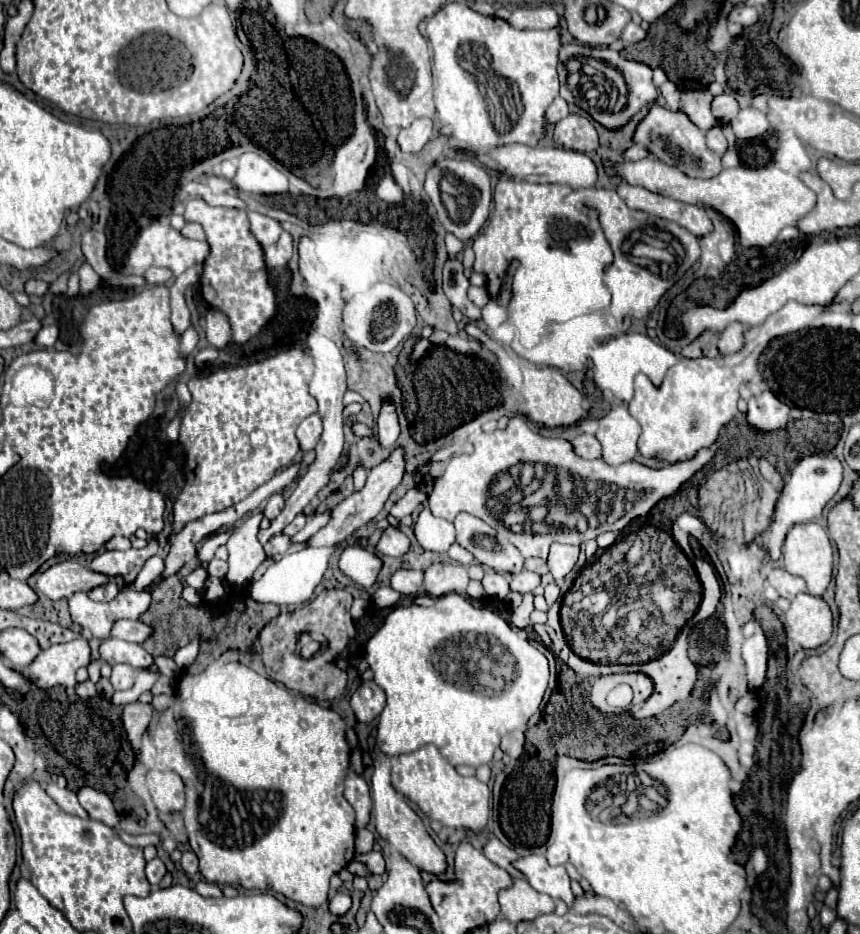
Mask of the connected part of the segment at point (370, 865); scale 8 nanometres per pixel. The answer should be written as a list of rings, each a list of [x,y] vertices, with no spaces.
[[[378,850],[356,854],[354,860],[356,862],[362,862],[372,874],[382,874],[384,872],[384,858],[382,858],[382,854]]]

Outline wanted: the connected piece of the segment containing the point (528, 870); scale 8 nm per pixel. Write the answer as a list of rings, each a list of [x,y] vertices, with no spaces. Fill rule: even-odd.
[[[526,856],[514,862],[518,870],[524,872],[530,886],[542,894],[548,894],[554,900],[564,900],[572,908],[574,894],[570,890],[570,878],[564,866],[550,866],[544,856]]]

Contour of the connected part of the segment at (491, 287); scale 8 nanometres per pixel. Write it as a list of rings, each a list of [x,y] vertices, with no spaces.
[[[500,178],[494,188],[494,212],[484,226],[484,230],[474,238],[474,272],[486,276],[486,290],[496,298],[498,284],[504,282],[504,270],[508,264],[518,258],[520,266],[516,270],[516,288],[512,292],[512,302],[508,306],[508,320],[516,326],[520,334],[520,342],[526,348],[536,346],[542,338],[548,338],[552,324],[562,324],[570,318],[592,314],[592,312],[608,312],[610,294],[604,286],[604,270],[612,264],[610,244],[600,228],[598,212],[588,207],[565,204],[564,196],[574,189],[560,184],[524,182],[520,178]]]

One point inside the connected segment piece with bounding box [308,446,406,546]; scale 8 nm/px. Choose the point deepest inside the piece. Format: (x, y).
(362, 506)

